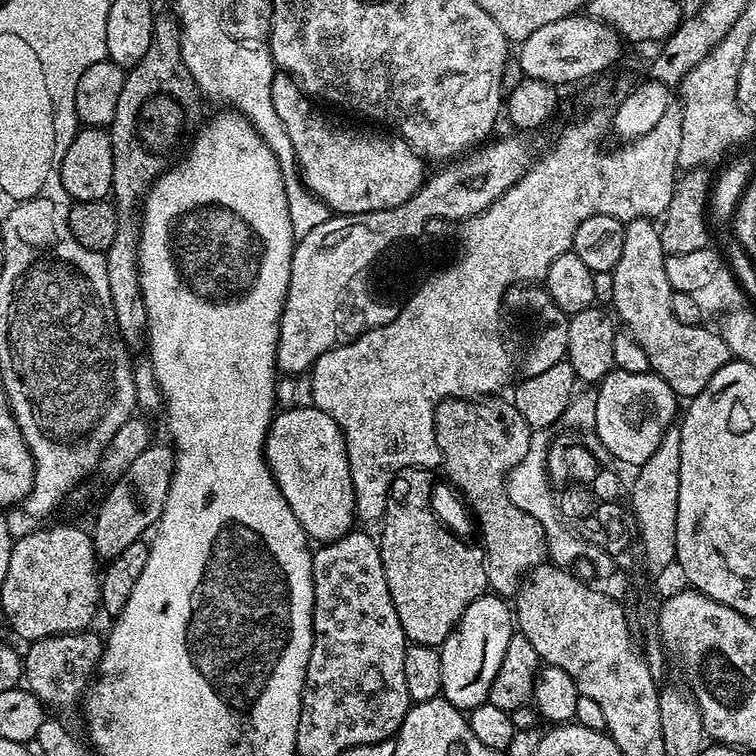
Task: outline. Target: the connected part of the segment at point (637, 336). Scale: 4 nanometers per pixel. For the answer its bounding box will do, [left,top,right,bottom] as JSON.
[611,218,733,398]

